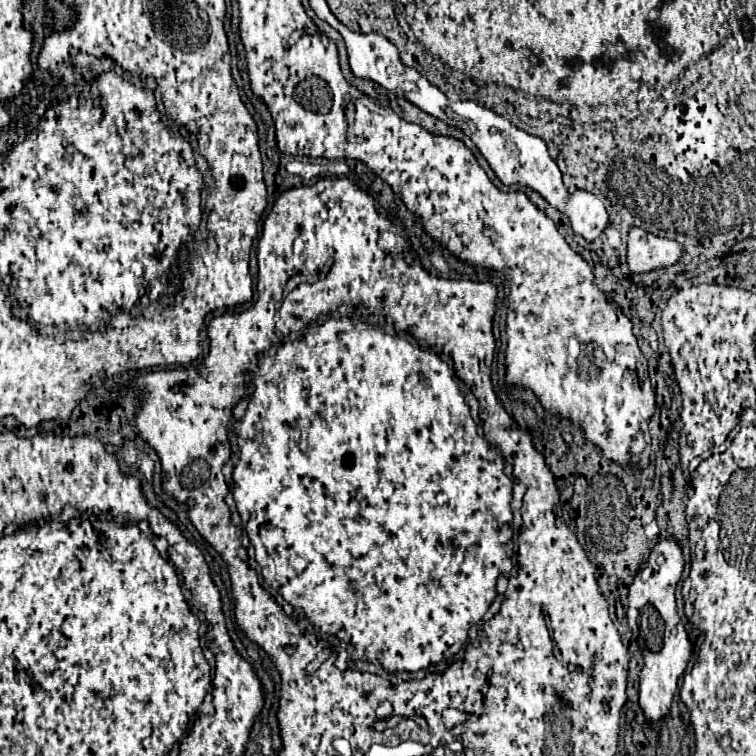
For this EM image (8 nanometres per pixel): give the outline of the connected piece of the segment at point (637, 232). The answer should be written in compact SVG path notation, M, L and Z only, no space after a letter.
M632 227L628 233L628 267L634 273L648 273L654 269L672 267L682 257L684 247L678 241L662 239L646 233L640 227Z

